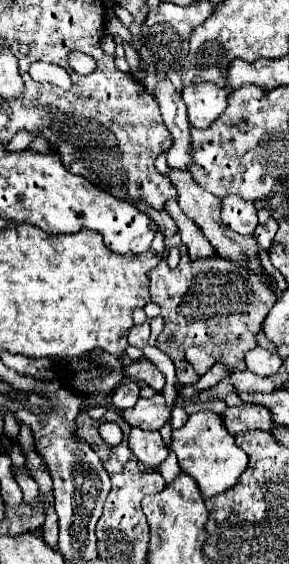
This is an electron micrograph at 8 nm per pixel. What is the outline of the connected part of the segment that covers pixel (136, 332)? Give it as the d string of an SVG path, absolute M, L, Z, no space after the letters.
M148 321L142 323L142 325L134 325L130 329L130 333L128 333L128 343L134 345L134 347L138 347L138 349L146 347L148 339L150 339L150 325L148 325Z

